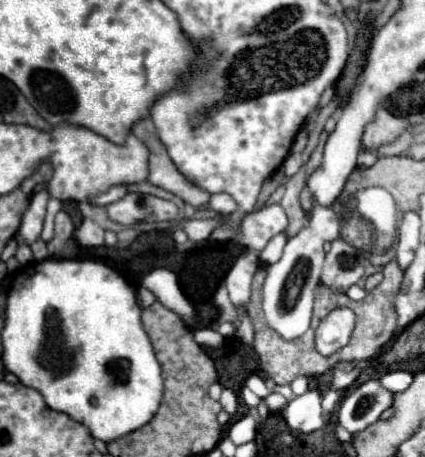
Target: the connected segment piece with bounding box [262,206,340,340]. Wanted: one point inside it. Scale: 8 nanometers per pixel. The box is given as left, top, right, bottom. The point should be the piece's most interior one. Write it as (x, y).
(287, 298)

